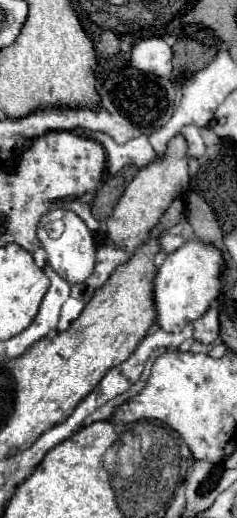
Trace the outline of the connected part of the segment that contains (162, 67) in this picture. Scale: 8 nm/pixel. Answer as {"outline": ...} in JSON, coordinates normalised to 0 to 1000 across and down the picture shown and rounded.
{"outline":[[[608,73],[557,93],[557,127],[599,139],[717,147],[726,93],[684,73]]]}

